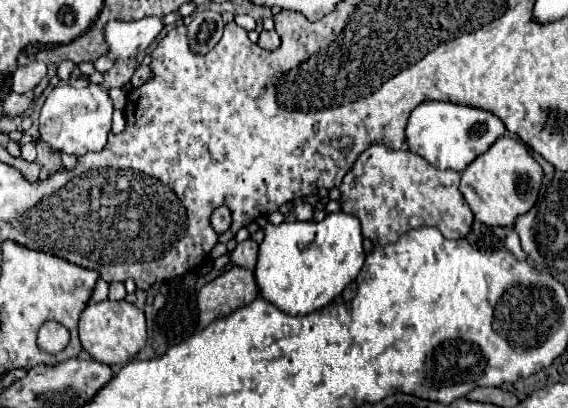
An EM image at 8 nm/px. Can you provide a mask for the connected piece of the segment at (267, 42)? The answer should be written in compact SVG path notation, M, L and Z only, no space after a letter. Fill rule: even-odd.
M263 30L261 32L261 36L259 36L259 46L261 48L265 48L265 50L275 50L277 46L281 44L281 40L279 40L279 34L275 32L275 30Z

